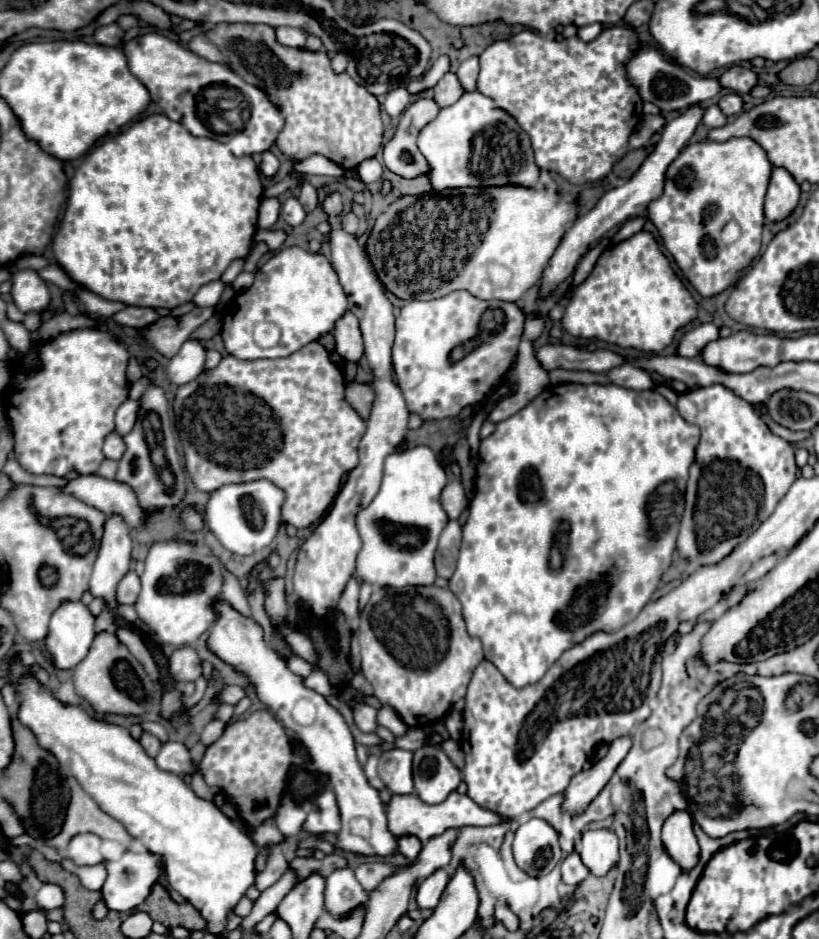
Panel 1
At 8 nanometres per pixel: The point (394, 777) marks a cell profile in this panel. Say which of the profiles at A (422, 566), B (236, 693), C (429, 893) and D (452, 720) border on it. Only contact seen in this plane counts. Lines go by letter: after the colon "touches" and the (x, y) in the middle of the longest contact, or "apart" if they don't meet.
A: apart
B: apart
C: apart
D: apart

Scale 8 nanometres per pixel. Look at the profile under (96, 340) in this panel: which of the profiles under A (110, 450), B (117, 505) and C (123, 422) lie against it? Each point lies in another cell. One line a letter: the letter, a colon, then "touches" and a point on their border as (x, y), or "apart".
A: touches (103, 443)
B: touches (83, 474)
C: touches (115, 413)

